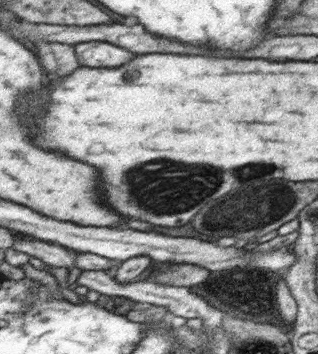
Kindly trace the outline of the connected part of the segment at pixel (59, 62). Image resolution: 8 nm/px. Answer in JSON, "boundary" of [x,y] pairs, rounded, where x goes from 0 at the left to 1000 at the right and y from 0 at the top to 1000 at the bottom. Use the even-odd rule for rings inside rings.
{"boundary":[[[119,119],[119,155],[132,155],[132,184],[145,184],[145,201],[176,212],[214,212],[245,189],[236,138],[230,127],[182,119]]]}

